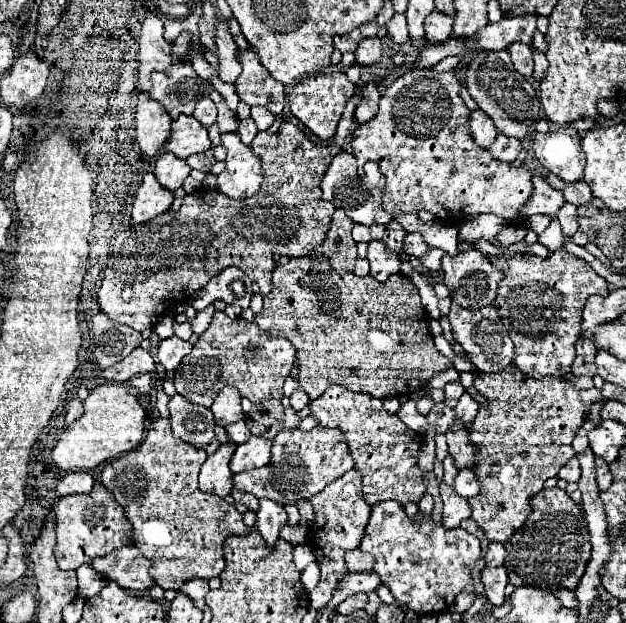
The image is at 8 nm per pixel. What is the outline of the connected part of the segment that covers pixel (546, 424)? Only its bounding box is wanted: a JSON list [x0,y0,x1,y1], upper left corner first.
[468,366,604,544]

